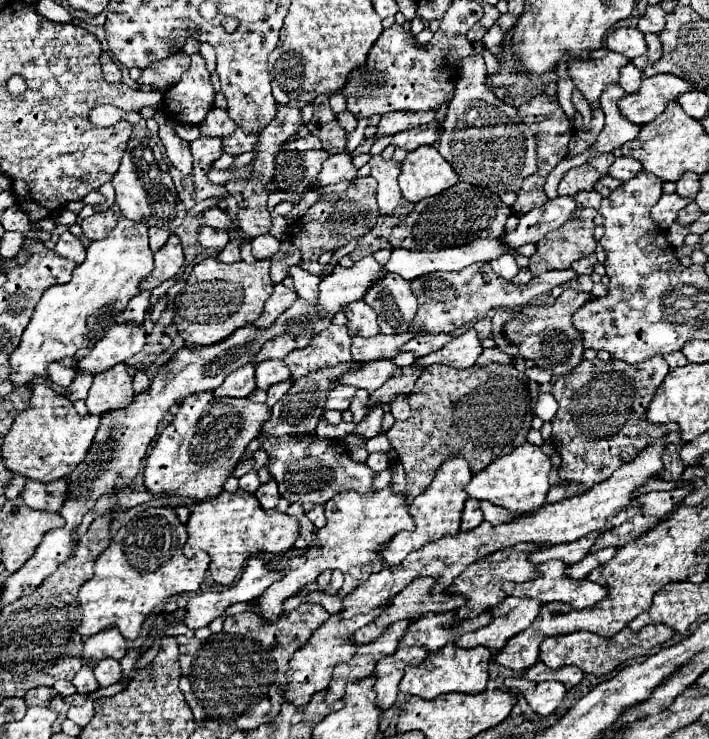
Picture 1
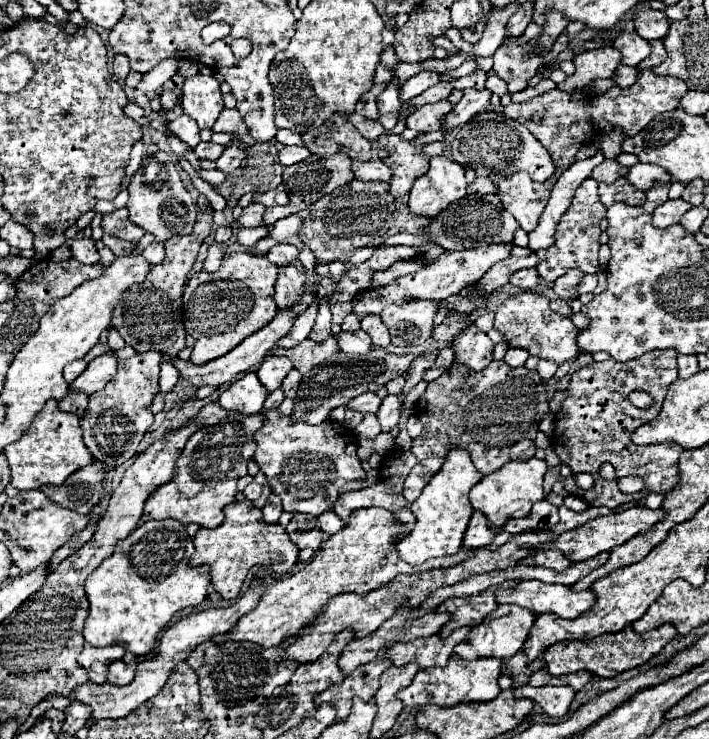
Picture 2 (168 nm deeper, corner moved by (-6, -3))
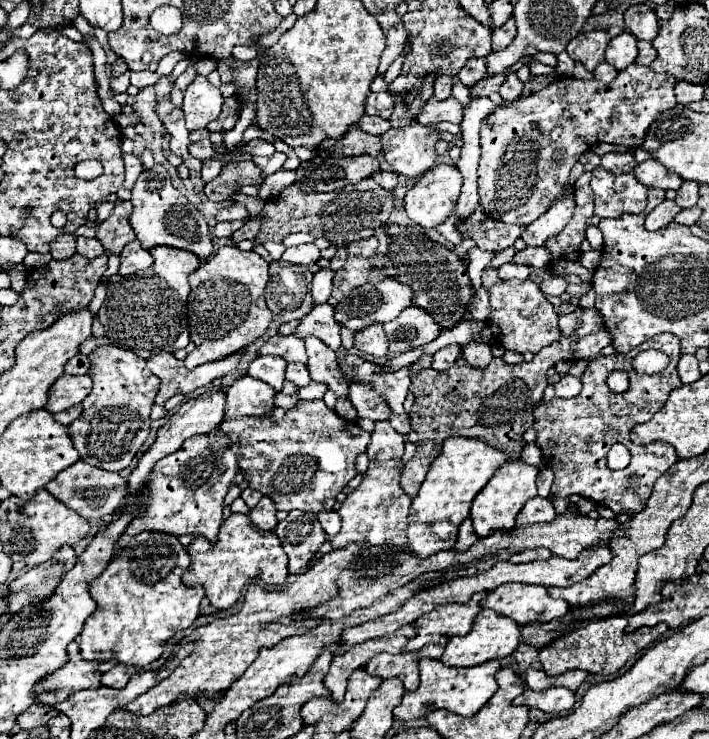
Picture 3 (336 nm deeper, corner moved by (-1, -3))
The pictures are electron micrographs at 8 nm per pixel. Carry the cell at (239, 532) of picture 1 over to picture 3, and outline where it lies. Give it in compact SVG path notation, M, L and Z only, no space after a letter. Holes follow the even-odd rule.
M231 514L223 522L219 540L215 544L209 544L205 538L197 536L187 546L187 552L191 556L191 566L183 574L183 582L189 586L203 586L205 596L217 610L233 608L239 602L243 588L255 578L263 580L265 584L283 586L289 576L287 554L283 552L279 538L273 532L257 530L257 526L249 520L247 514Z

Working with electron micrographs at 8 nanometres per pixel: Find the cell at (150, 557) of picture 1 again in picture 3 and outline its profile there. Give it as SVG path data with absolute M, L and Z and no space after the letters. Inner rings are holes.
M161 532L137 534L89 588L97 610L83 626L79 642L81 658L91 662L115 660L117 664L137 668L159 660L167 640L177 630L189 628L199 616L199 604L205 592L201 586L189 588L181 582L187 568L189 554L175 536Z

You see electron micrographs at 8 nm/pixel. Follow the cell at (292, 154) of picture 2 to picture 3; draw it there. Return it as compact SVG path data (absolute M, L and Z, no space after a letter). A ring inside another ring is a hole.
M275 152L273 156L267 156L267 158L253 156L253 162L261 168L263 178L265 178L265 176L269 176L269 174L273 174L273 172L277 172L277 170L285 164L285 160L287 160L287 156L285 156L283 152Z

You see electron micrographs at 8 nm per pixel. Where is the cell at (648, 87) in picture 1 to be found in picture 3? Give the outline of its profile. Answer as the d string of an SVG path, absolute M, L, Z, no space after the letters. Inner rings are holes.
M631 64L627 66L625 70L621 70L617 74L617 78L611 82L611 84L603 84L599 80L593 80L593 82L585 82L585 80L577 80L573 76L559 76L553 84L545 86L543 90L539 92L533 92L509 106L501 106L501 108L495 108L489 116L483 118L483 126L481 126L481 160L479 160L479 204L483 206L483 212L491 218L497 218L501 222L507 222L507 224L531 224L533 220L537 220L541 214L547 212L547 208L565 194L565 190L573 190L569 186L569 170L571 166L581 158L581 154L585 152L585 146L587 148L593 148L597 142L613 142L613 144L619 144L619 146L625 146L625 148L637 148L641 146L641 142L645 140L645 130L657 120L659 114L663 114L665 110L669 108L675 108L677 100L675 100L675 78L667 72L653 72L649 66L639 66L639 64Z

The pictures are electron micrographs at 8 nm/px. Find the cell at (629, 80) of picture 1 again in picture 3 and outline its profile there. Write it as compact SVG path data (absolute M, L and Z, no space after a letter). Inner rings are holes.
M603 62L603 64L599 64L599 66L593 70L593 76L595 76L597 80L601 80L603 84L609 84L611 80L615 80L615 76L617 76L617 70L615 70L611 64Z

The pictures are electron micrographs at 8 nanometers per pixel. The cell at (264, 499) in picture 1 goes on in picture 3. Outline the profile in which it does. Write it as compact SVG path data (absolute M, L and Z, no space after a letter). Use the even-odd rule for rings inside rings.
M263 496L261 502L251 510L249 518L259 530L275 530L275 526L277 526L277 516L275 514L277 514L277 510L275 510L271 498Z

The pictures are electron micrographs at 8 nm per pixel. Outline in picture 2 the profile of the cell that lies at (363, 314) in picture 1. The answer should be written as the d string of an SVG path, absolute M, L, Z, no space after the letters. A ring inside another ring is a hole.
M368 314L368 318L362 318L360 320L360 328L366 332L366 334L370 334L370 338L372 338L372 342L376 344L376 346L388 346L390 344L390 334L388 334L388 330L386 330L386 326L384 326L384 322L380 320L380 316L378 314Z

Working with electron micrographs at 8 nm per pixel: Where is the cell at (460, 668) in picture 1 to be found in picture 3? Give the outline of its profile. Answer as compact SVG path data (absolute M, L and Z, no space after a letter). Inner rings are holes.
M421 658L419 660L421 684L415 692L405 692L403 702L393 710L393 718L403 722L417 720L439 708L445 708L453 714L469 718L477 714L479 708L497 692L495 674L499 668L501 668L499 662L485 662L485 666L473 666L473 668L449 668L439 660Z

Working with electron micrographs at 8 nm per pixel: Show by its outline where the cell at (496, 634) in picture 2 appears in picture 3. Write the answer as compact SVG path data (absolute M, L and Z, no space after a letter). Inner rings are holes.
M483 608L477 618L473 620L471 632L467 636L457 636L451 638L445 646L443 656L439 658L443 664L453 666L453 668L461 668L461 666L479 666L485 664L489 660L497 660L497 658L505 658L509 654L513 654L513 650L519 644L519 636L521 636L521 628L517 626L517 622L495 614L489 608Z

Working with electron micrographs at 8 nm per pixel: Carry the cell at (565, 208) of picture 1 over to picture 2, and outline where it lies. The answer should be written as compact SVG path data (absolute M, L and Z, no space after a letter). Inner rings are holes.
M512 242L508 244L482 244L482 246L476 246L476 248L470 248L470 250L460 250L460 252L450 252L446 250L438 262L426 266L424 270L416 272L416 274L410 274L410 276L404 276L388 286L382 286L378 290L370 290L362 296L362 300L358 300L354 304L354 312L358 314L358 318L364 318L366 314L380 314L380 310L384 306L388 306L390 302L394 304L400 304L402 300L406 298L420 298L420 300L444 300L456 292L460 292L462 288L466 288L468 284L472 282L478 282L496 262L508 258L512 254Z

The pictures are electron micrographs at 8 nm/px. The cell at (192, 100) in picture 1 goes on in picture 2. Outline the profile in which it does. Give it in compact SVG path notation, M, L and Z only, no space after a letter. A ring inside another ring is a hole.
M200 72L186 78L182 86L182 110L190 118L194 118L200 128L212 128L212 124L224 110L218 80Z

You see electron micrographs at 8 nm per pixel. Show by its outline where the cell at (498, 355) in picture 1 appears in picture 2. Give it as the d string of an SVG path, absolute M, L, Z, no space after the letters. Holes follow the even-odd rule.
M508 348L506 356L502 358L508 366L524 366L524 362L528 360L528 352L526 350L518 350L518 348Z

